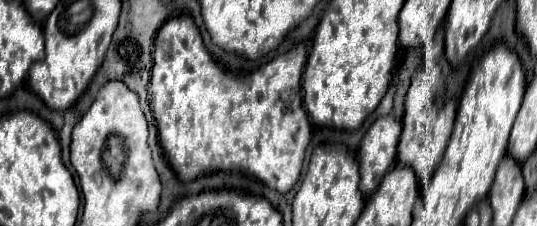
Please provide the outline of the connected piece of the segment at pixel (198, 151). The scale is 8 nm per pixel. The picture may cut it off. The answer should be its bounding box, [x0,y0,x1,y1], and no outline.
[149,16,311,192]

